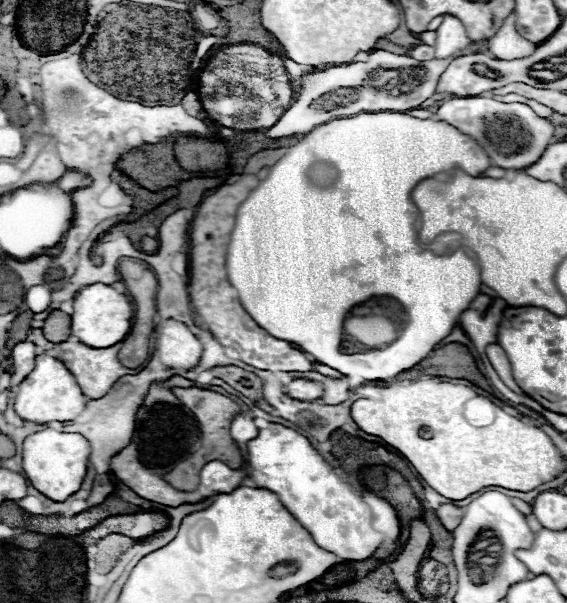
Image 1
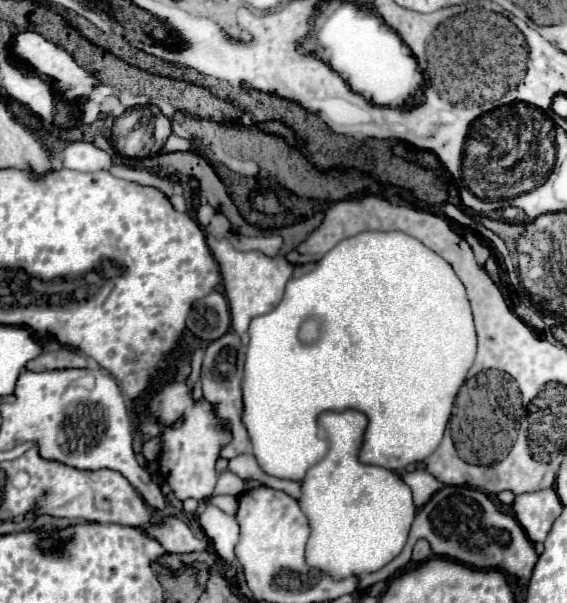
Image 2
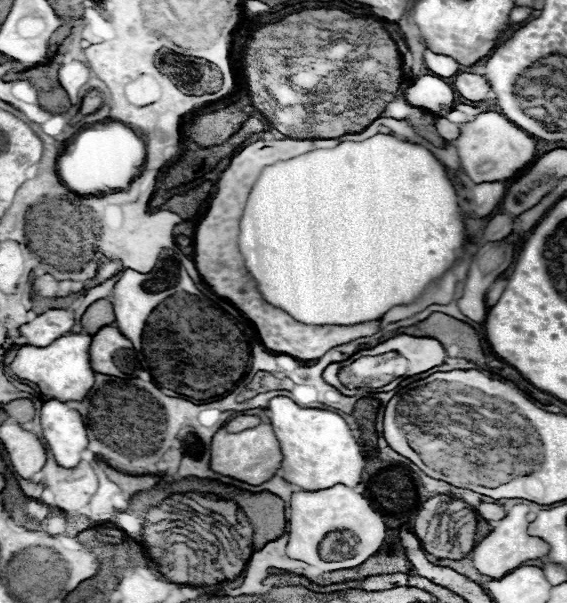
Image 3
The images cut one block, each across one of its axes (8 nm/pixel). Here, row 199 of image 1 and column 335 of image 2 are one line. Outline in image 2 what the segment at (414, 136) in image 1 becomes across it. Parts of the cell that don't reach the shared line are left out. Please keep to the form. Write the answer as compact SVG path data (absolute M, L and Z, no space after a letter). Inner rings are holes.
M362 232L360 236L346 238L338 246L334 246L316 264L314 270L302 274L300 278L290 278L280 304L274 310L252 318L252 322L250 322L250 344L248 344L248 352L246 352L244 382L242 382L242 422L248 430L248 436L250 436L250 442L254 448L254 456L256 456L260 468L268 476L302 482L308 468L318 464L326 456L326 450L328 450L328 442L324 438L320 438L320 434L318 434L318 416L328 410L352 408L352 410L360 410L368 416L368 426L366 426L366 432L362 438L362 448L360 448L358 458L366 464L376 464L376 466L388 468L392 472L402 472L408 464L422 462L438 448L438 444L444 436L450 412L452 412L454 396L458 394L458 388L466 380L466 374L474 362L474 354L476 354L476 332L474 332L470 302L466 298L466 290L464 290L462 282L458 280L452 266L444 258L434 254L430 248L426 248L416 238L402 234L402 232ZM306 318L320 320L318 340L308 346L304 346L298 338L300 324Z

